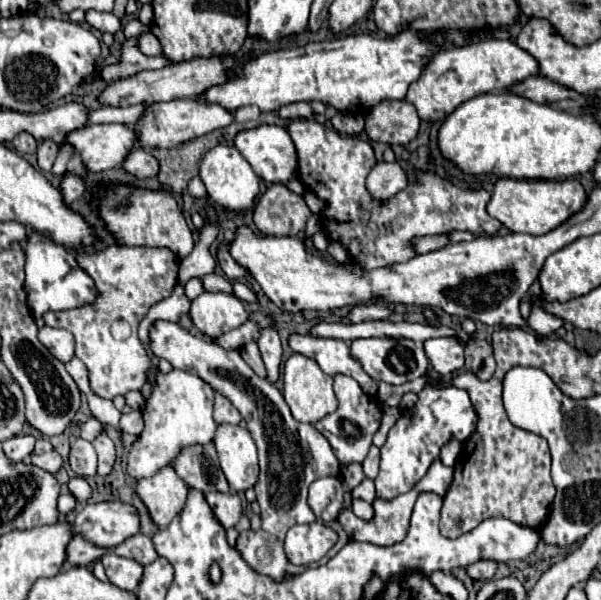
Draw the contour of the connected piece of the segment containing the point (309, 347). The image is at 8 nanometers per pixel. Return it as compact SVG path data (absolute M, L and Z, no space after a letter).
M290 334L288 336L288 346L292 348L292 352L316 360L316 364L328 376L336 376L336 374L352 376L370 398L376 396L378 382L372 380L362 370L362 366L350 356L348 344L344 340L316 338L316 336L310 336L310 334Z

